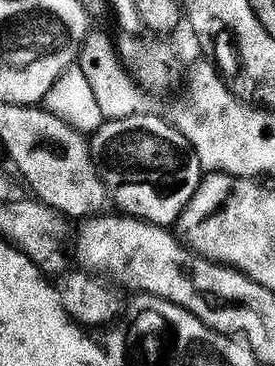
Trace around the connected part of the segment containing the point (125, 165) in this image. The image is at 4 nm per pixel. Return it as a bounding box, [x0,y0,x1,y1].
[90,112,206,206]

